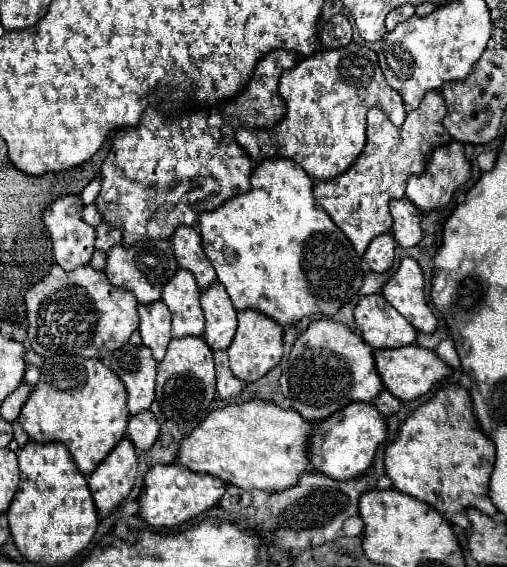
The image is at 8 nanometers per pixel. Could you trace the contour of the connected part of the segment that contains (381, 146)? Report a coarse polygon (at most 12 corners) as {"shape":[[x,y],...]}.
{"shape":[[439,90],[401,128],[371,108],[355,164],[313,192],[359,256],[453,138]]}

